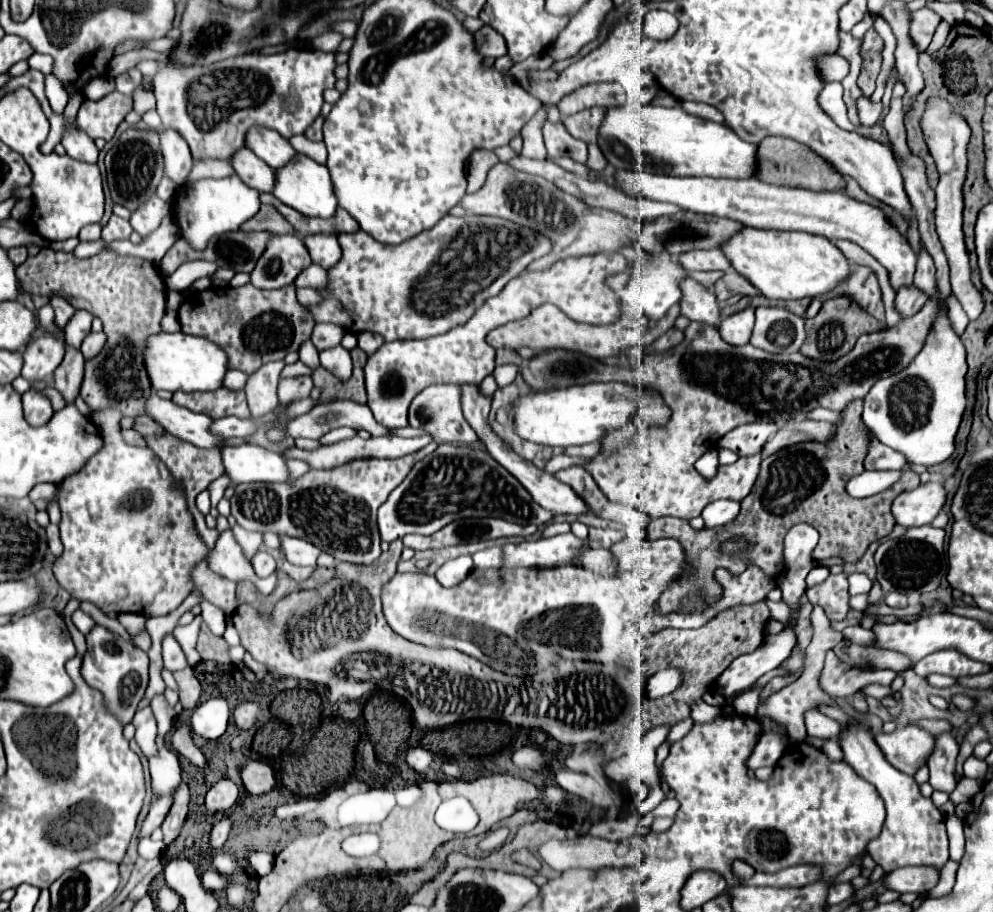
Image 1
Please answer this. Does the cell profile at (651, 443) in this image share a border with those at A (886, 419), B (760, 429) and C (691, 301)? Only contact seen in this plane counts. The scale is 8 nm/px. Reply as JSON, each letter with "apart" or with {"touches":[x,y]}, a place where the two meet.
{"A":{"touches":[911,360]},"B":{"touches":[743,424]},"C":{"touches":[704,323]}}

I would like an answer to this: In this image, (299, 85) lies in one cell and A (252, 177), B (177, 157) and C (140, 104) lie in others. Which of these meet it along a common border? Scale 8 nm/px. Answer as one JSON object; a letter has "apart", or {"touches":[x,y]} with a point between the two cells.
{"A":{"touches":[237,152]},"B":{"touches":[183,139]},"C":{"touches":[155,98]}}

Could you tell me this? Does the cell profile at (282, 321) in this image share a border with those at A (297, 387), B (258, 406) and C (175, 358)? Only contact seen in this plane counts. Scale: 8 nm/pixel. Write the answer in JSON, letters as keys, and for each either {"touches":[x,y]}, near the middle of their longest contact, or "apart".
{"A":"apart","B":{"touches":[266,363]},"C":{"touches":[211,341]}}

